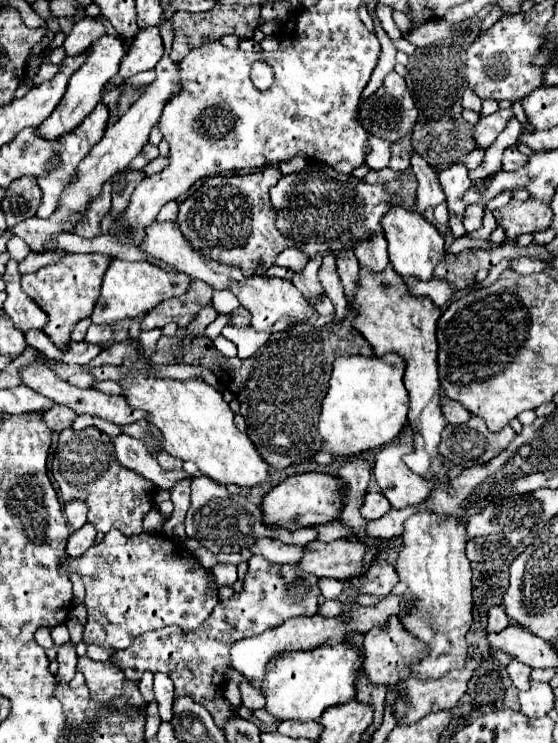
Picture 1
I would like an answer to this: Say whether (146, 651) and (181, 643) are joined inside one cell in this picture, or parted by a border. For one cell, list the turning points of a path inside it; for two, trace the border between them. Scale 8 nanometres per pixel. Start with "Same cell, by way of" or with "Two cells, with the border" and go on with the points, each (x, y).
Same cell, by way of (163, 651)

